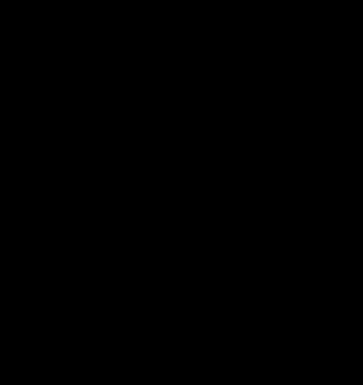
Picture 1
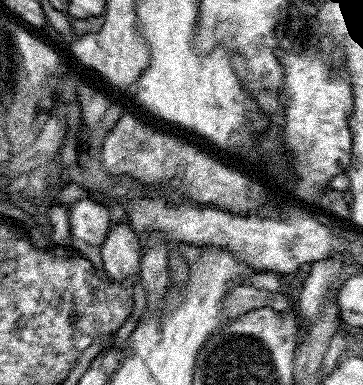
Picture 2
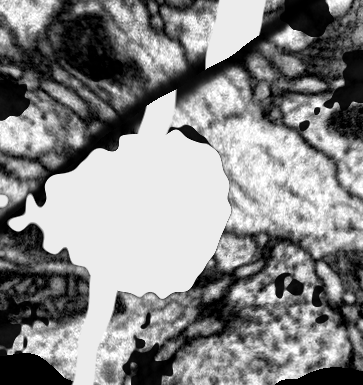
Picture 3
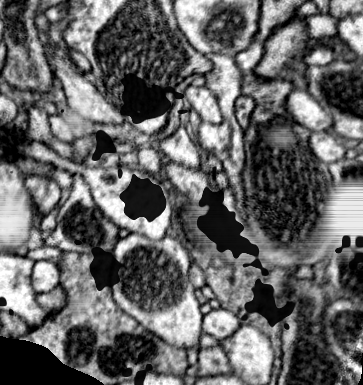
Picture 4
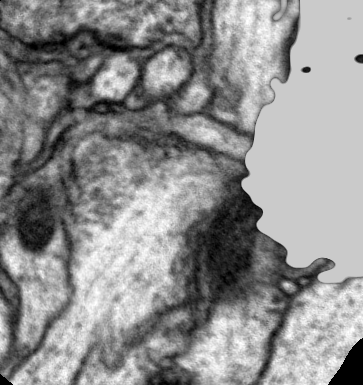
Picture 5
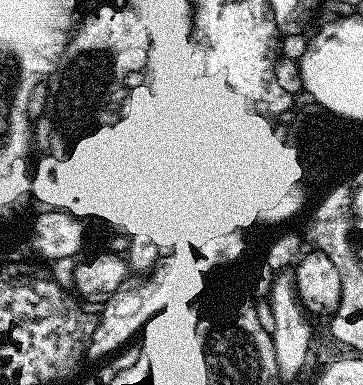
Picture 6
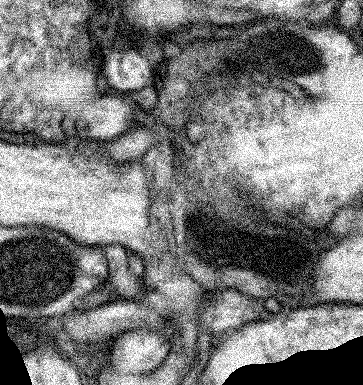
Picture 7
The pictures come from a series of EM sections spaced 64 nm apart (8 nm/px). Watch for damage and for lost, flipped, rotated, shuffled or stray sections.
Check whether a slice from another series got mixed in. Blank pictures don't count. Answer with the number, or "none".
4

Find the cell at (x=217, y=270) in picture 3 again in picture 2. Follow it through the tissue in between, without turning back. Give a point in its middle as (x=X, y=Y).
(x=120, y=255)

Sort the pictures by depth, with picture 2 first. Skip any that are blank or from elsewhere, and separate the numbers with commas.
2, 5, 7, 6, 3

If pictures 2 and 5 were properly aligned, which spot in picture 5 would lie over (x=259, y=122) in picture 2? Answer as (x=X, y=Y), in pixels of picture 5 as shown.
(x=189, y=291)

